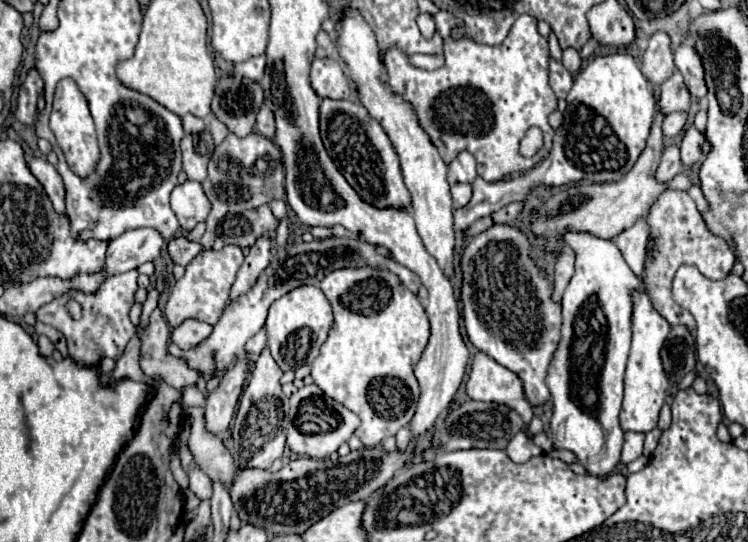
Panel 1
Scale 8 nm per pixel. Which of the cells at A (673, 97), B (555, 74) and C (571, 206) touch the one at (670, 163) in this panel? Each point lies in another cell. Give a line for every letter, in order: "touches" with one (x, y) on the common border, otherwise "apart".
A: apart
B: apart
C: touches (656, 169)

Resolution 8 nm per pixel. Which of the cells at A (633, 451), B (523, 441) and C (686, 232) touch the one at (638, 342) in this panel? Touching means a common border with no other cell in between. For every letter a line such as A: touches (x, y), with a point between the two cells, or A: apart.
A: touches (635, 431)
B: apart
C: touches (655, 308)

